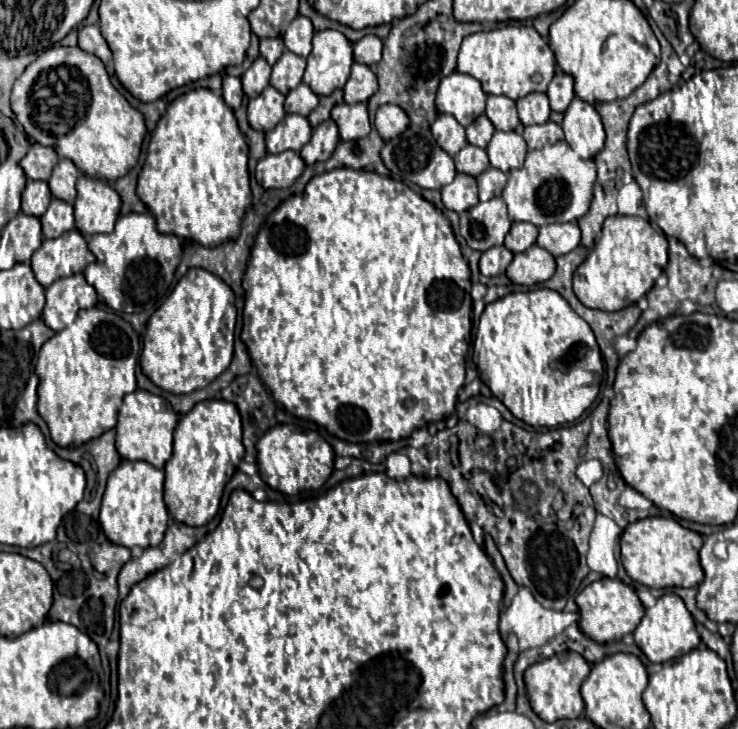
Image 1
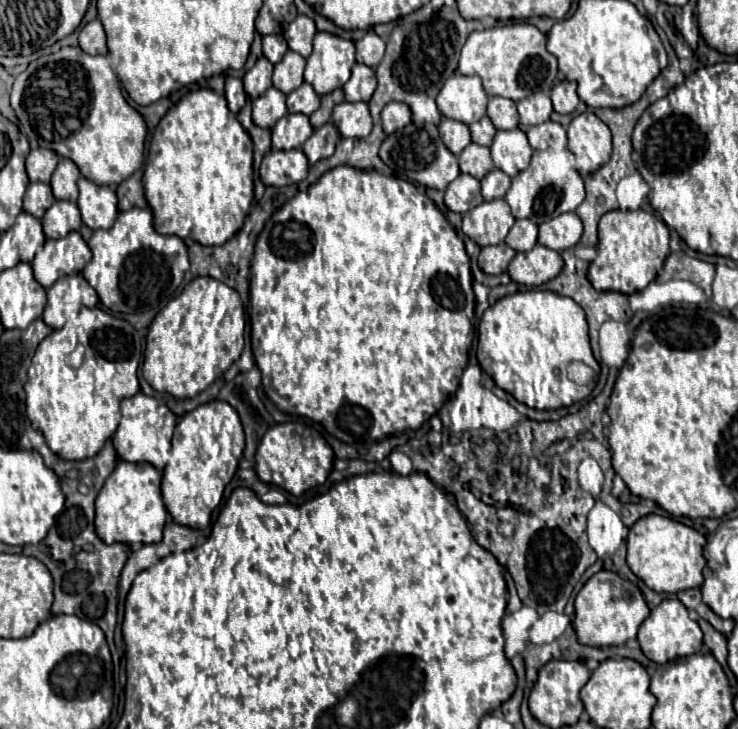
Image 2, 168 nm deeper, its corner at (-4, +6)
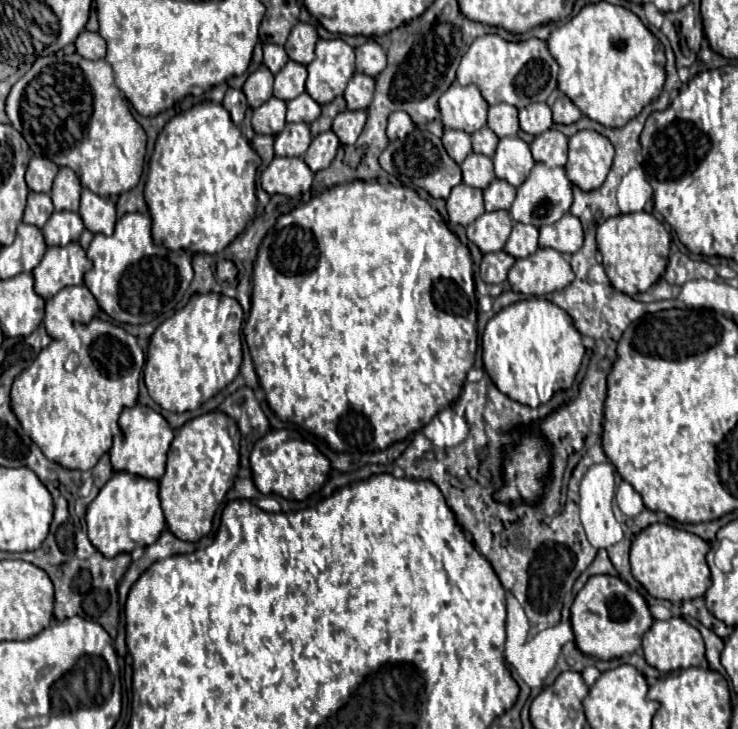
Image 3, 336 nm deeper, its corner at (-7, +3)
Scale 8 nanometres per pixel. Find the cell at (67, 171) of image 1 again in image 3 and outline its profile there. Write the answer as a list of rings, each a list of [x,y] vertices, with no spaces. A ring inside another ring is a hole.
[[[59,168],[55,176],[55,184],[51,190],[51,200],[55,204],[55,210],[79,210],[79,194],[81,194],[81,184],[75,172],[71,168]]]

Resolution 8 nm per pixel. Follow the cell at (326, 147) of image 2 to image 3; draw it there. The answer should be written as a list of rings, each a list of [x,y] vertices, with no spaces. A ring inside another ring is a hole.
[[[321,132],[319,136],[315,136],[309,150],[303,156],[303,160],[311,168],[311,172],[319,172],[319,170],[329,168],[339,144],[341,142],[333,132]]]

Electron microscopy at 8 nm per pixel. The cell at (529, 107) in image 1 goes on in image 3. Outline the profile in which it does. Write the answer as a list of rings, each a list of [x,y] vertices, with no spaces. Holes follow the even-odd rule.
[[[543,102],[529,104],[529,106],[519,110],[519,124],[521,124],[523,132],[539,136],[539,134],[543,134],[545,130],[549,130],[553,126],[551,108]]]

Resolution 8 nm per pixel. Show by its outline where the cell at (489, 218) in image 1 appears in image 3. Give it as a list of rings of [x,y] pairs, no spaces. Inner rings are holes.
[[[505,210],[485,212],[473,224],[467,226],[467,238],[483,254],[503,250],[509,234],[511,234],[511,220]]]

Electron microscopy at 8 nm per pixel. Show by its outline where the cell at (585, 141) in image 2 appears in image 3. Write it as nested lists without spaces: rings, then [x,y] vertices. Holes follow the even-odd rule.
[[[583,130],[568,140],[567,178],[583,192],[597,190],[613,164],[615,150],[605,136]]]

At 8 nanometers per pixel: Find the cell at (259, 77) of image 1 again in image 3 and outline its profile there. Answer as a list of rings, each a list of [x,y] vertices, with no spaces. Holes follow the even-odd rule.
[[[259,66],[243,84],[243,94],[247,96],[247,104],[251,108],[259,108],[273,96],[273,74]]]

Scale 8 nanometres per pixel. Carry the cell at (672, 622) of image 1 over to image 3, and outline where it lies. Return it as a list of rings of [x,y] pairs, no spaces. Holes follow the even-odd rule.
[[[671,618],[665,622],[653,622],[651,630],[643,636],[643,654],[649,666],[659,672],[673,672],[679,668],[700,666],[705,662],[705,644],[699,630],[687,624],[683,618]]]

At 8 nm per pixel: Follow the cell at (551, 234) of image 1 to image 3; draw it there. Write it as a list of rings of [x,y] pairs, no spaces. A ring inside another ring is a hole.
[[[565,214],[561,220],[557,220],[551,226],[539,228],[539,248],[553,248],[561,254],[573,254],[583,244],[583,228],[581,222]]]

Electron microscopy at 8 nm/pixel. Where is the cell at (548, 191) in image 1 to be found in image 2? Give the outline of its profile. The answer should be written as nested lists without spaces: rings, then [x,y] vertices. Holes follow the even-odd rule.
[[[534,151],[530,165],[512,179],[512,187],[506,193],[506,201],[516,219],[532,219],[538,225],[558,217],[562,213],[574,211],[586,197],[584,177],[576,169],[576,157],[572,151]]]

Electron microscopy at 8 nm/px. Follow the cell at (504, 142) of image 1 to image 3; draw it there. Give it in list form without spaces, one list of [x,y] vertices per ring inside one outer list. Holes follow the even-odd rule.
[[[501,138],[497,152],[493,156],[495,174],[501,180],[507,180],[511,186],[521,186],[523,180],[527,180],[535,160],[531,156],[529,144],[525,144],[521,138]]]

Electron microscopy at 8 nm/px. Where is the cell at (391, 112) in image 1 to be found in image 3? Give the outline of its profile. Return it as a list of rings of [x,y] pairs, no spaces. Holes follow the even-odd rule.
[[[393,112],[389,126],[387,126],[387,136],[389,136],[389,140],[397,140],[397,138],[407,136],[413,128],[415,128],[415,124],[405,112]]]

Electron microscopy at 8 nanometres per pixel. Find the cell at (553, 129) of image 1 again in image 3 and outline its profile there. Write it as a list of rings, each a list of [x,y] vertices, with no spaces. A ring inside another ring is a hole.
[[[547,130],[535,138],[531,152],[535,162],[543,162],[547,166],[565,166],[567,138],[559,130]]]

